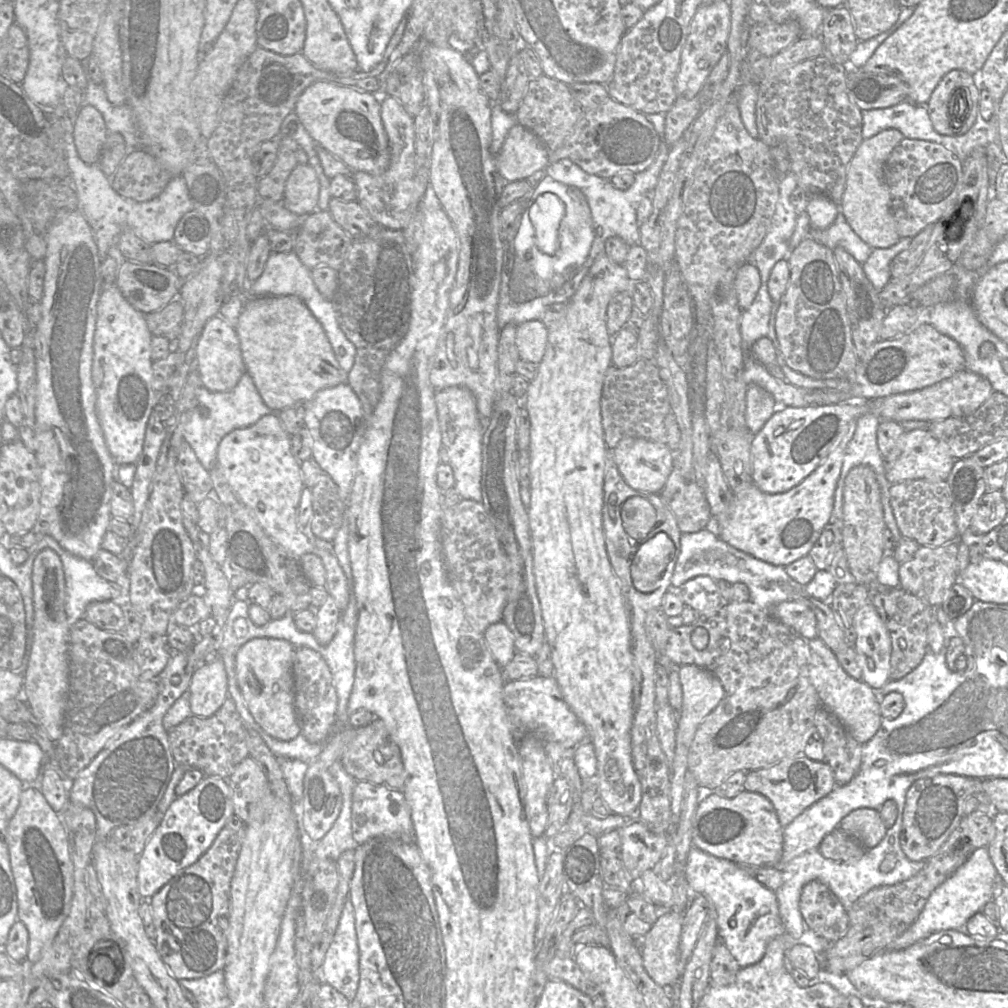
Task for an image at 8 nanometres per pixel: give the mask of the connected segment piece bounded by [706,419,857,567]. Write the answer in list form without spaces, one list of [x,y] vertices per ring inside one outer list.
[[[853,419],[848,430],[826,459],[800,484],[792,489],[777,494],[761,491],[755,484],[733,494],[733,499],[727,510],[711,518],[707,529],[717,534],[723,541],[757,559],[786,567],[799,558],[808,555],[813,545],[819,539],[822,530],[829,523],[834,507],[834,494],[840,476],[843,460],[849,442],[854,436],[857,420]]]

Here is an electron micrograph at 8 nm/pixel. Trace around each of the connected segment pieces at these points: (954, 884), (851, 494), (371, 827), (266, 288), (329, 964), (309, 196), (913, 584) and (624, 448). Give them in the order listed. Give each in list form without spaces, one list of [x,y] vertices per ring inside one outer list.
[[[977,848],[952,876],[931,893],[916,921],[886,949],[905,949],[932,933],[964,928],[974,914],[981,912],[988,902],[993,901],[994,888],[998,881],[999,876],[989,856],[988,848]]]
[[[867,465],[853,467],[844,483],[842,545],[852,574],[876,571],[886,552],[883,531],[886,528],[880,486],[874,470]]]
[[[357,781],[353,789],[351,830],[357,845],[379,836],[396,839],[404,843],[415,842],[411,813],[403,792],[369,781]]]
[[[293,251],[284,253],[271,252],[266,261],[263,273],[254,282],[248,283],[245,293],[248,299],[260,296],[283,295],[295,295],[299,297],[322,325],[337,361],[348,375],[348,372],[351,370],[355,360],[355,346],[347,339],[341,330],[337,322],[333,302],[321,295],[313,283],[310,270],[300,262]]]
[[[349,897],[325,955],[321,968],[321,981],[334,987],[350,1002],[353,1001],[358,991],[359,958],[355,909]]]
[[[308,163],[297,164],[286,181],[282,204],[296,215],[309,215],[316,209],[318,198],[315,170]]]
[[[959,537],[941,546],[920,545],[913,558],[899,566],[900,587],[925,600],[931,606],[940,606],[953,584],[959,579]]]
[[[625,437],[613,448],[625,482],[645,493],[660,493],[674,468],[674,452],[666,444],[641,437]]]

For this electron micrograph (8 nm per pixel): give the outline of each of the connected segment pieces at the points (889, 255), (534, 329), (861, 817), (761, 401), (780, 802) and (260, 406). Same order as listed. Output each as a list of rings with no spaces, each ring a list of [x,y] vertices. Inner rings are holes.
[[[901,238],[889,248],[875,248],[862,264],[863,271],[877,291],[881,291],[891,280],[890,263],[893,258],[908,249],[912,238]]]
[[[530,320],[517,325],[516,348],[519,358],[539,364],[545,354],[548,329],[541,320]]]
[[[873,808],[851,811],[841,820],[839,828],[857,839],[866,849],[878,845],[888,829],[880,812]]]
[[[748,384],[746,392],[746,424],[751,435],[757,434],[778,409],[774,397],[756,384]]]
[[[802,755],[782,760],[759,770],[746,772],[744,790],[757,792],[773,804],[783,828],[837,785],[832,768],[825,762],[814,761]]]
[[[244,372],[237,385],[228,392],[211,392],[204,387],[198,389],[195,406],[189,412],[183,429],[183,440],[189,444],[200,464],[209,471],[215,465],[217,448],[225,435],[232,430],[251,426],[267,414],[278,412],[266,406],[251,376]]]

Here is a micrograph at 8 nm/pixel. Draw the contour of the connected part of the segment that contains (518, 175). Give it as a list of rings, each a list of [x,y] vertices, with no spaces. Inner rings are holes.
[[[516,123],[508,132],[499,153],[494,156],[499,174],[508,182],[527,180],[531,176],[542,179],[549,164],[549,150],[539,137],[528,128]]]

